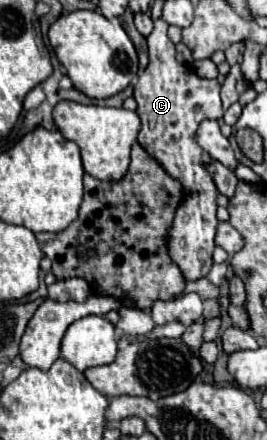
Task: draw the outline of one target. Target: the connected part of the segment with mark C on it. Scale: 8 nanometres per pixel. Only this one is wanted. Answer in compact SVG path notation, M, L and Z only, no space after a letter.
M155 20L155 28L147 38L149 44L149 66L145 74L139 76L135 84L137 114L141 118L139 144L173 176L177 178L187 196L177 208L173 228L169 232L169 256L181 268L185 280L197 280L209 272L213 266L213 248L215 248L215 230L217 230L217 188L213 178L209 178L211 156L205 154L195 142L195 130L201 120L223 118L219 82L205 80L195 74L187 74L185 66L175 60L175 46L167 38L169 24L165 20Z

